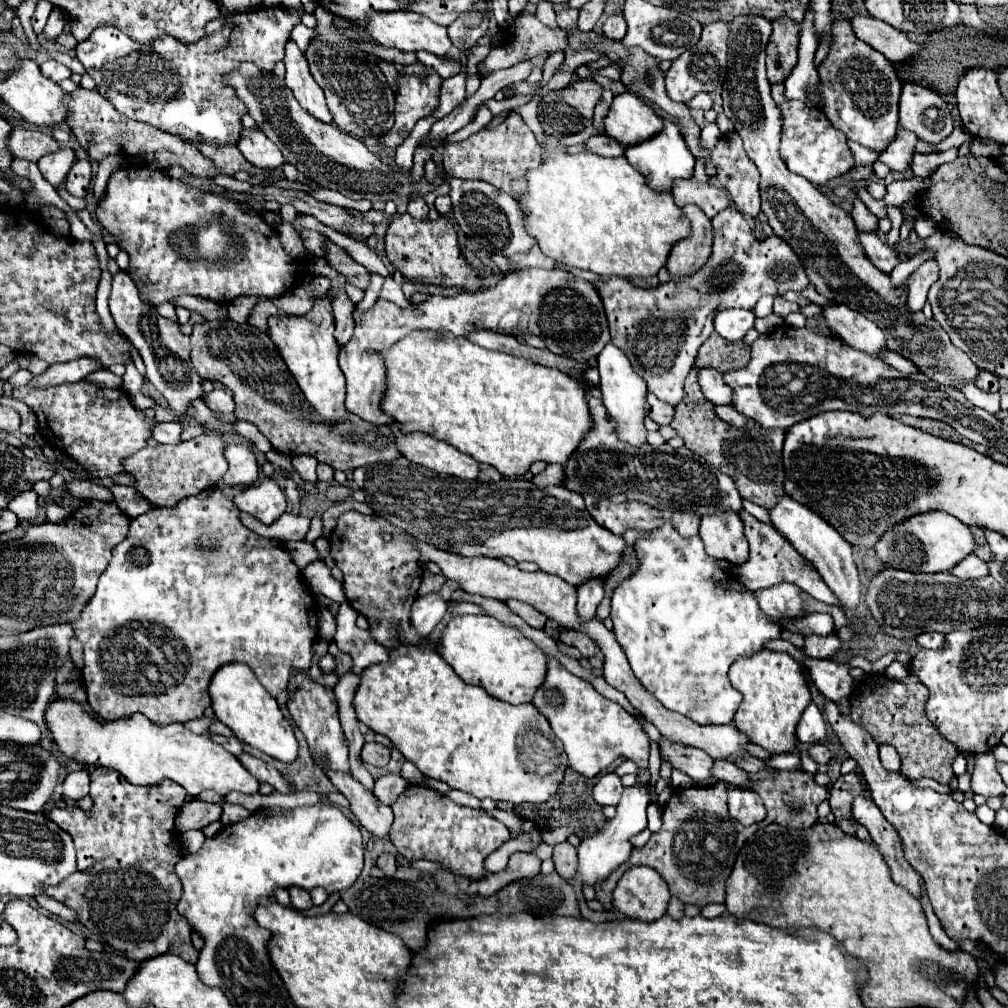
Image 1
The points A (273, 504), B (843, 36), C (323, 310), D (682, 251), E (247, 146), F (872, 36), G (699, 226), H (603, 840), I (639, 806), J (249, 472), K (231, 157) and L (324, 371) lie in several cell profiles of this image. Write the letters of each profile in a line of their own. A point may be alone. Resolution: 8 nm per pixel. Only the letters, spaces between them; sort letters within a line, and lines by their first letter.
A
B
C L
D G
E
F
H I
J
K

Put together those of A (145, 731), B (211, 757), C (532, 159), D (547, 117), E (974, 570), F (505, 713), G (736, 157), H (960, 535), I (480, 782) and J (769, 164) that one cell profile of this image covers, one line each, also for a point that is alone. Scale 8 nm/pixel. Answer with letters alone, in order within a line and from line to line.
A B
C
D
E
F I
G
H
J

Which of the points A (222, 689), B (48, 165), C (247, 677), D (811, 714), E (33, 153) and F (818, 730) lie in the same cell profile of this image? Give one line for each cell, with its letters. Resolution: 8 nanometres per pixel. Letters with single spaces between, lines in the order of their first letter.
A C
B
D F
E

